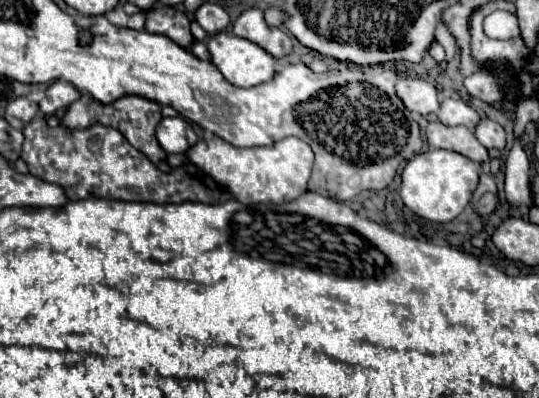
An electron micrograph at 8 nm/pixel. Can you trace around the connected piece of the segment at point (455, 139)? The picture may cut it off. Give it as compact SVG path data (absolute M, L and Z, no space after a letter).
M436 121L426 127L426 139L428 139L430 147L462 153L464 157L468 157L476 163L488 161L486 147L482 147L482 143L478 143L474 131L470 131L466 127L446 127Z

